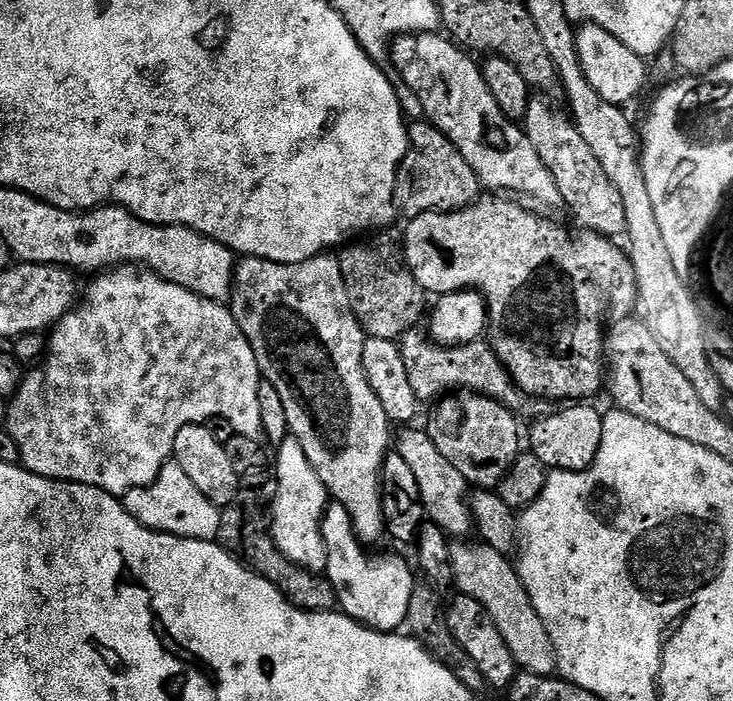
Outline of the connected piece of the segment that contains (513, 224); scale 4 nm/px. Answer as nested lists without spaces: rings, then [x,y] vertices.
[[[484,194],[479,197],[477,203],[460,208],[457,212],[427,212],[421,216],[411,217],[407,221],[408,229],[402,235],[404,250],[404,263],[414,278],[428,294],[443,294],[445,292],[481,292],[484,300],[488,303],[490,313],[490,332],[496,335],[494,347],[496,356],[508,369],[510,378],[520,388],[521,392],[529,398],[537,396],[540,400],[564,400],[560,402],[588,402],[600,392],[600,387],[606,384],[606,325],[604,326],[604,315],[609,312],[614,318],[631,317],[638,308],[640,298],[640,286],[636,277],[636,270],[632,265],[631,255],[619,248],[619,243],[613,242],[609,237],[600,236],[597,232],[589,230],[581,231],[581,236],[572,237],[560,224],[547,220],[539,211],[527,212],[523,203],[509,198],[504,194]]]

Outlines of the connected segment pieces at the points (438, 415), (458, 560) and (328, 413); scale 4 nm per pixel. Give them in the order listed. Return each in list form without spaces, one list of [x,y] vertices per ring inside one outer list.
[[[459,391],[441,399],[435,405],[436,413],[432,416],[432,428],[430,435],[434,446],[442,450],[442,454],[453,464],[458,474],[466,478],[469,485],[476,490],[496,490],[506,478],[506,474],[514,466],[514,462],[522,451],[522,432],[520,436],[520,424],[517,413],[512,412],[505,404],[499,404],[491,400],[489,396],[480,396],[476,392]]]
[[[472,542],[452,544],[455,591],[461,596],[474,598],[485,608],[498,626],[498,634],[502,634],[506,646],[510,646],[510,654],[514,654],[517,665],[523,671],[539,676],[553,675],[556,672],[554,646],[546,634],[546,626],[542,626],[542,618],[538,618],[534,610],[534,602],[530,602],[530,594],[526,594],[522,586],[515,563],[505,553],[494,550],[483,542],[468,543]]]
[[[325,254],[297,264],[279,264],[253,256],[243,257],[236,265],[230,307],[232,317],[254,350],[261,377],[282,397],[291,439],[297,440],[306,458],[310,458],[329,497],[348,511],[356,537],[365,545],[385,539],[382,466],[390,451],[390,421],[362,366],[366,335],[351,309],[339,259]]]

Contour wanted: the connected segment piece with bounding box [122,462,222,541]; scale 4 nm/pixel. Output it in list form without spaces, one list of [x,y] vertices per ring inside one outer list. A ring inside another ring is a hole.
[[[174,462],[165,464],[164,469],[158,474],[158,478],[150,486],[142,486],[130,490],[122,498],[122,503],[126,511],[130,513],[138,522],[142,522],[142,526],[146,526],[155,532],[165,532],[171,536],[181,536],[187,540],[210,540],[215,541],[216,535],[220,532],[220,516],[221,509],[214,506],[214,502],[210,502],[210,498],[206,498],[206,494],[202,494],[202,490],[198,490],[198,486],[194,486],[194,482],[190,482],[190,477],[186,474],[186,470],[182,470],[182,466],[178,466]]]

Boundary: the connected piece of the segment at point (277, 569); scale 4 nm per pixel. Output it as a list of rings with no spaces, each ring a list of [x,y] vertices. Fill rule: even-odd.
[[[241,487],[238,497],[239,507],[244,507],[244,556],[247,567],[264,576],[288,600],[289,604],[301,608],[304,612],[331,612],[337,607],[336,591],[328,580],[327,575],[313,574],[304,568],[299,568],[290,558],[286,558],[278,550],[276,543],[266,528],[266,508],[260,505],[259,488]],[[264,528],[264,532],[263,532]],[[248,559],[248,560],[247,560]]]

